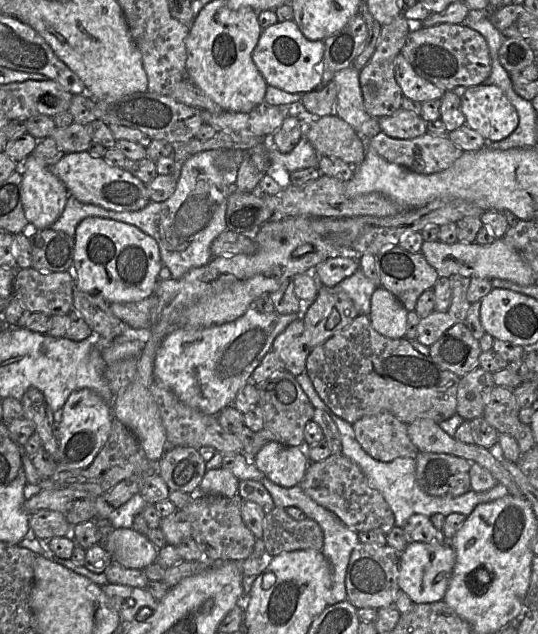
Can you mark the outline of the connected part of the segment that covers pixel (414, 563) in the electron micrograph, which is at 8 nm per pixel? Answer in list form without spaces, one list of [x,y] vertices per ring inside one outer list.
[[[449,541],[442,544],[408,543],[399,555],[399,589],[405,592],[414,604],[442,601],[455,562],[456,553]]]

